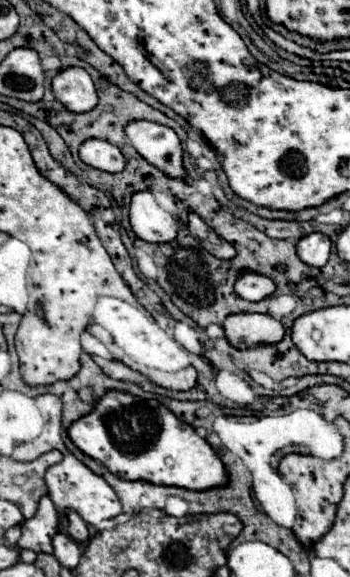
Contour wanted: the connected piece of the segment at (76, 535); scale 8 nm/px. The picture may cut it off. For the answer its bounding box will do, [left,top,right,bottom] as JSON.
[66,511,90,543]

